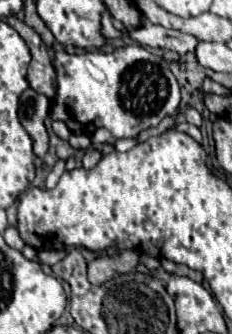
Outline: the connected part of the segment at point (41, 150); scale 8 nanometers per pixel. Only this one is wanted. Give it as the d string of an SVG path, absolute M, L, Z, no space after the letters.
M27 89L19 99L19 119L33 139L33 151L37 157L45 157L49 149L49 135L45 129L49 109L51 101L41 93L35 93L33 89Z

